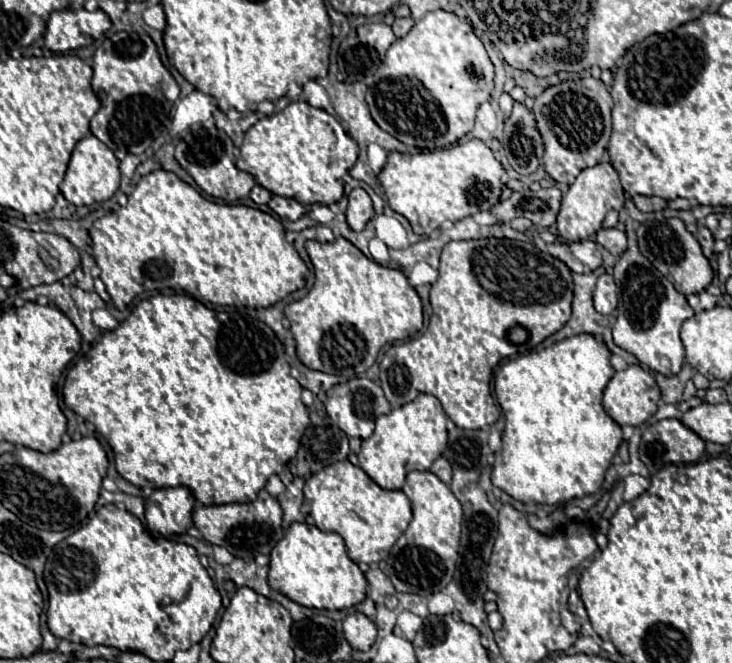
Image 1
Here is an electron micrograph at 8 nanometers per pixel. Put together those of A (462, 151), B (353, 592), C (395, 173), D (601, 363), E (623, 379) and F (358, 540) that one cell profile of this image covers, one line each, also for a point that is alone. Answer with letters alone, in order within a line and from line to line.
A C
B
D
E
F

